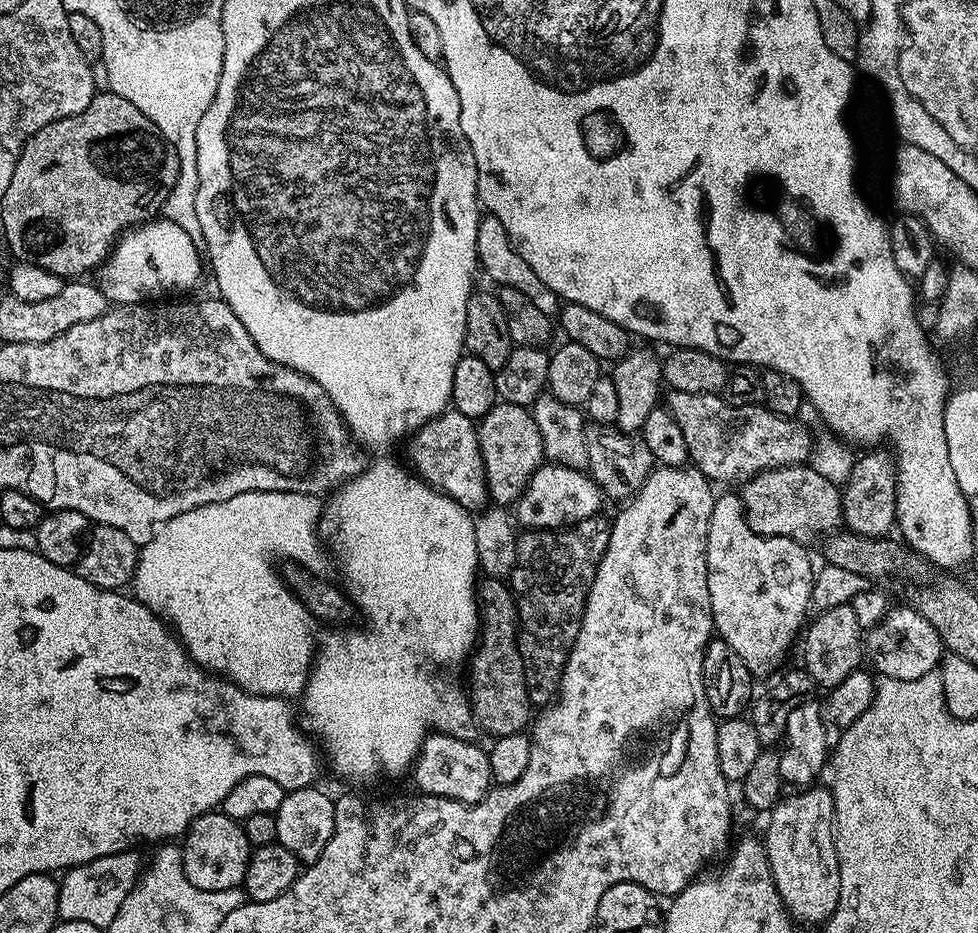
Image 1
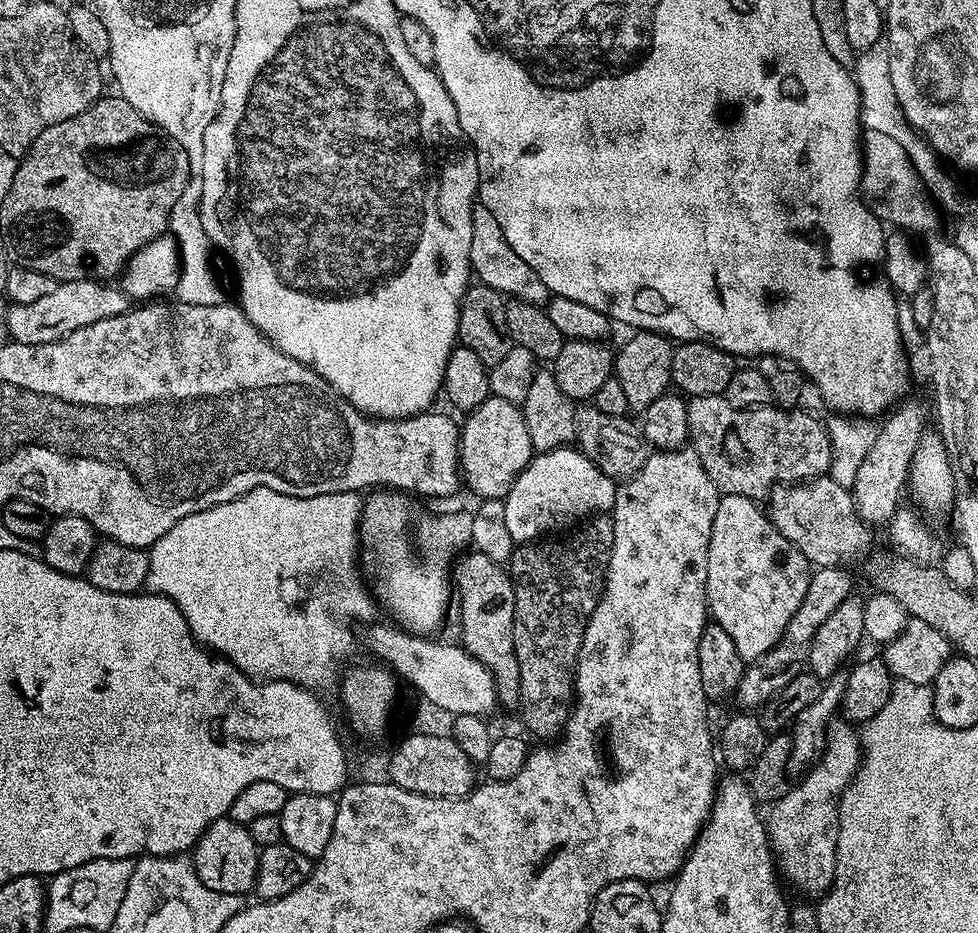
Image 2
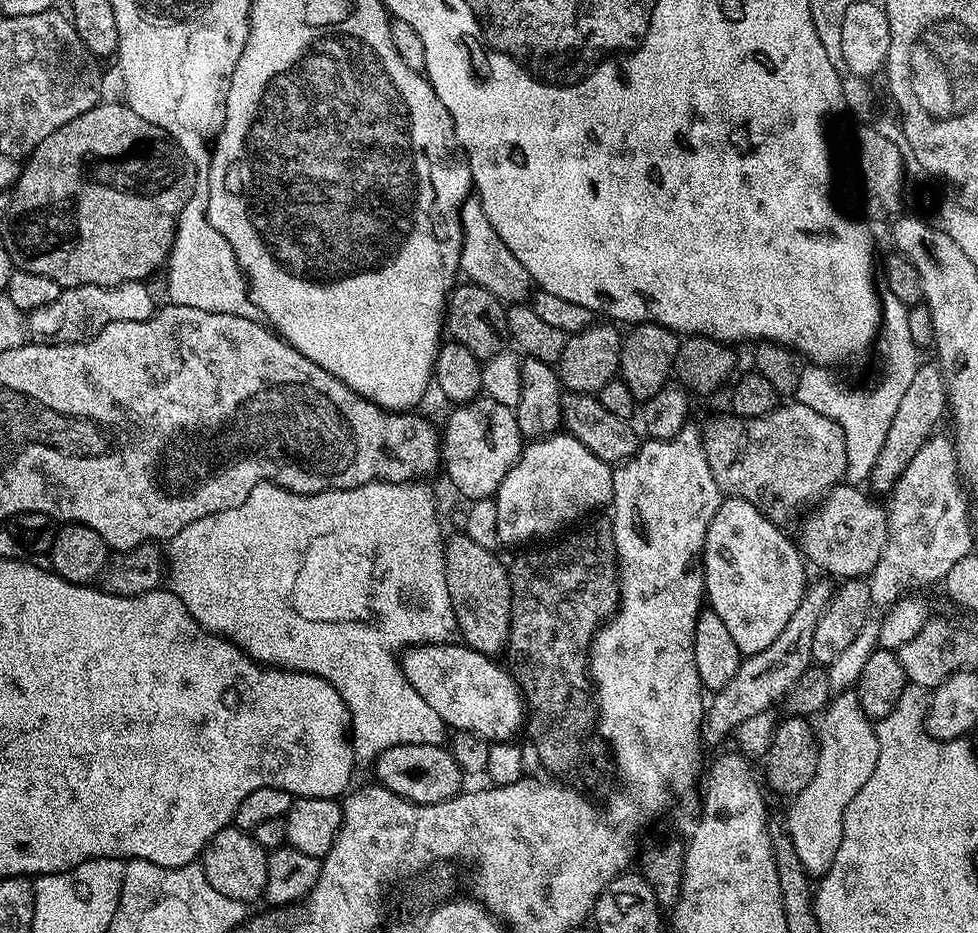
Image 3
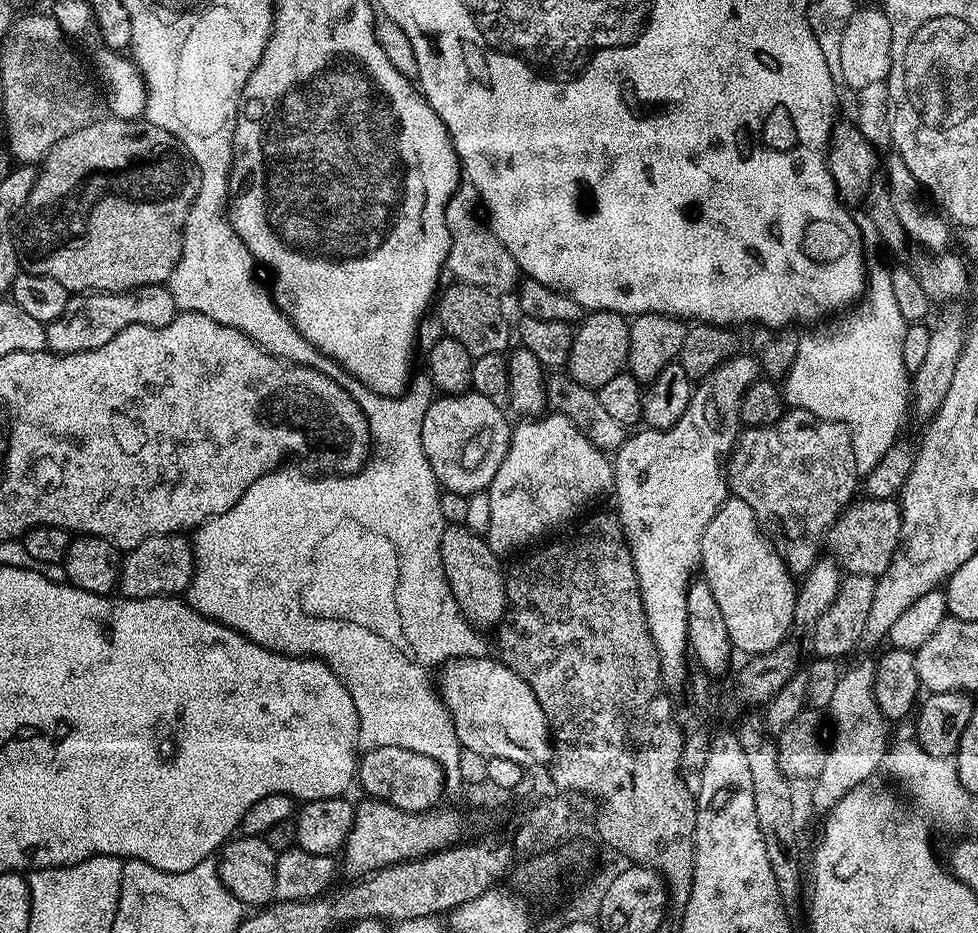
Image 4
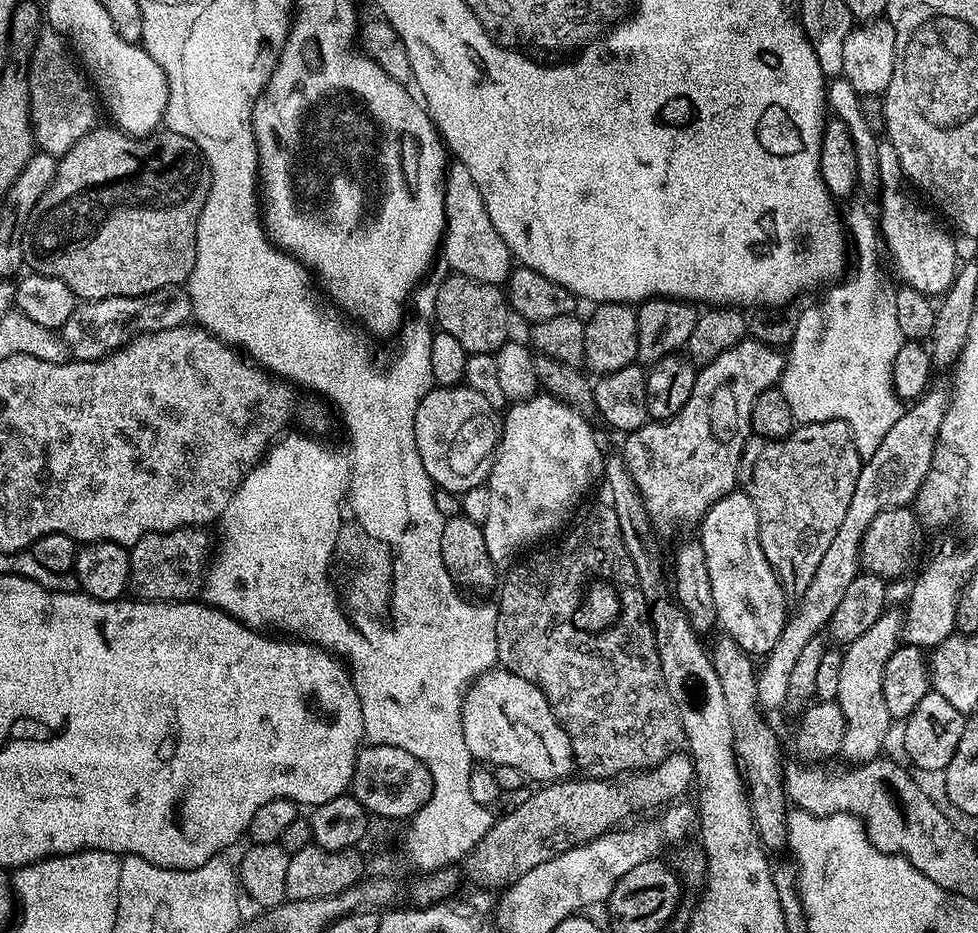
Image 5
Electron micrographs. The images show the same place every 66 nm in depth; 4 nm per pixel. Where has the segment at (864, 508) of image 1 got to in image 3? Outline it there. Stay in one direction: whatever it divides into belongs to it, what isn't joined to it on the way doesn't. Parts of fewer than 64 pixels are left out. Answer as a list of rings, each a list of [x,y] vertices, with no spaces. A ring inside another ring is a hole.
[[[921,363],[906,394],[902,394],[902,402],[894,414],[894,422],[890,422],[890,431],[886,434],[886,442],[882,442],[882,454],[878,454],[878,462],[874,462],[874,470],[870,477],[873,493],[891,493],[892,487],[898,482],[898,478],[904,473],[910,460],[922,448],[922,444],[928,440],[928,437],[937,431],[936,423],[943,416],[945,419],[948,407],[946,376],[935,363],[932,364]]]

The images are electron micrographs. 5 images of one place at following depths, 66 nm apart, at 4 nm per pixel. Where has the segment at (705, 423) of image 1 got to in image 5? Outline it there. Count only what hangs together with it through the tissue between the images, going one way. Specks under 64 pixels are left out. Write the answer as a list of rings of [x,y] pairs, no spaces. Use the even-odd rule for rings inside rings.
[[[841,420],[801,424],[781,440],[753,435],[746,442],[738,484],[754,502],[760,545],[784,587],[785,597],[804,596],[814,582],[814,574],[830,550],[846,510],[850,510],[861,463],[850,426]]]

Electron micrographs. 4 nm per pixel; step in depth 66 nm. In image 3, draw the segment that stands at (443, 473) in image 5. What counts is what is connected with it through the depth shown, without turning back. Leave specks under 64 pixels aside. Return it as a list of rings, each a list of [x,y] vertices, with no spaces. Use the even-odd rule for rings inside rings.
[[[485,395],[468,404],[453,407],[451,411],[440,432],[442,472],[465,496],[465,501],[495,497],[498,486],[502,486],[502,478],[506,478],[509,470],[516,465],[522,451],[515,411]]]

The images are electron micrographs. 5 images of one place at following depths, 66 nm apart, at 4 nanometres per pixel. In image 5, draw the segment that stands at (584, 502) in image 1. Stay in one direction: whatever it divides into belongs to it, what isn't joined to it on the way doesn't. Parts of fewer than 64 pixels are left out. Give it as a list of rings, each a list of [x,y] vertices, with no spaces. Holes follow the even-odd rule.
[[[537,394],[527,402],[513,403],[503,413],[500,445],[486,481],[490,490],[490,514],[482,527],[486,550],[490,550],[490,558],[500,570],[517,563],[521,554],[536,546],[531,544],[546,539],[560,527],[563,529],[568,511],[604,474],[606,456],[600,453],[600,444],[587,417],[582,414],[536,416],[544,404],[542,396]]]

